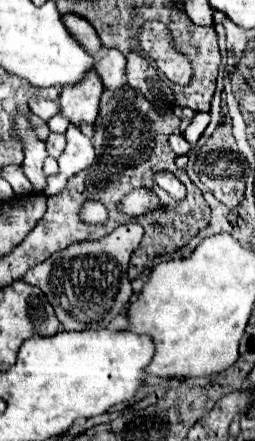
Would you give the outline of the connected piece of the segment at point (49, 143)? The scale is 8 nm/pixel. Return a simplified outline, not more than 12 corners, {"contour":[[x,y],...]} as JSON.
{"contour":[[50,132],[46,150],[52,158],[64,152],[64,134]]}

